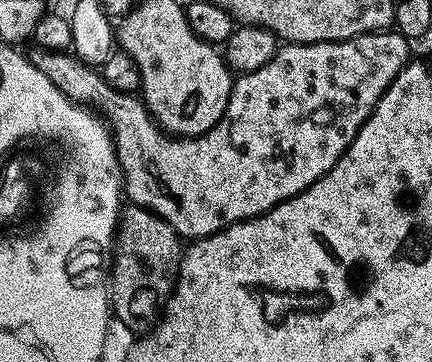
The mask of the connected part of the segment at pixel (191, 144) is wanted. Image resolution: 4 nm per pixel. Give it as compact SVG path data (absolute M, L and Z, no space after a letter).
M396 31L387 33L372 33L356 37L350 41L340 41L339 43L322 43L322 45L285 45L278 48L275 59L267 63L254 73L246 73L236 78L233 86L233 94L229 100L227 111L223 119L213 130L202 137L191 137L188 139L174 139L168 132L162 130L161 126L153 120L149 108L145 106L144 100L137 95L125 95L121 101L121 137L117 141L117 159L121 164L121 174L125 177L125 191L128 200L134 205L140 205L143 209L149 209L152 213L162 217L171 227L175 227L177 234L183 239L200 239L210 237L220 233L223 229L228 229L231 225L237 225L240 221L252 221L255 217L261 217L269 213L275 207L279 207L282 201L290 201L292 197L298 197L303 191L307 191L319 179L323 179L336 167L339 159L355 143L359 131L371 119L375 107L387 95L391 83L399 79L399 75L411 60L411 43Z

